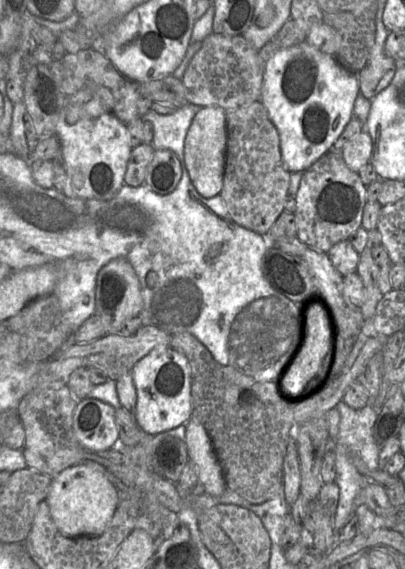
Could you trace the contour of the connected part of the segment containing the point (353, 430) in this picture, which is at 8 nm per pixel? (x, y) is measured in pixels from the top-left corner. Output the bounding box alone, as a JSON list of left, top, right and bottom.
[332,401,379,533]

